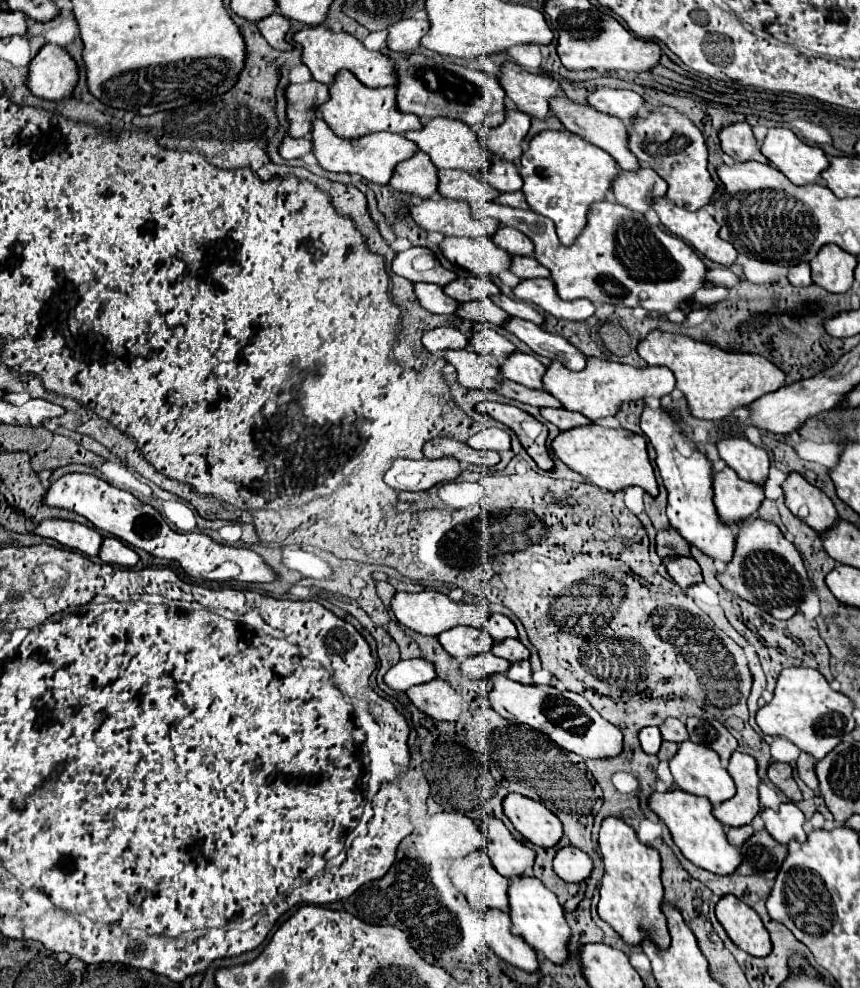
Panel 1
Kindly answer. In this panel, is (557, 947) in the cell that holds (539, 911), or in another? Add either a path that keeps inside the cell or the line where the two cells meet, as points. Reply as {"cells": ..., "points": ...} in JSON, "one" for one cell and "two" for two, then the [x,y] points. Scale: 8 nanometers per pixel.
{"cells":"one","points":[[550,929]]}

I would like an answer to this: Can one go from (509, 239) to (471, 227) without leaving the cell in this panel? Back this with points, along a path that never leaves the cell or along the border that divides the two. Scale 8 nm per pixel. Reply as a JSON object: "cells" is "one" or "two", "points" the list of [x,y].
{"cells":"two","points":[[492,238],[493,235],[502,226]]}

